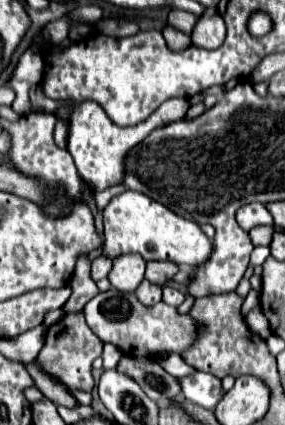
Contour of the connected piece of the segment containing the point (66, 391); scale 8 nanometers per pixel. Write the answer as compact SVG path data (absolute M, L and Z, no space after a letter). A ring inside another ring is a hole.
M36 360L32 362L24 362L26 368L30 368L30 376L34 376L34 384L36 388L50 398L56 406L66 406L66 408L76 408L80 406L74 396L70 396L70 388L66 388L66 384L62 384L62 380L50 376L50 372L46 372Z

